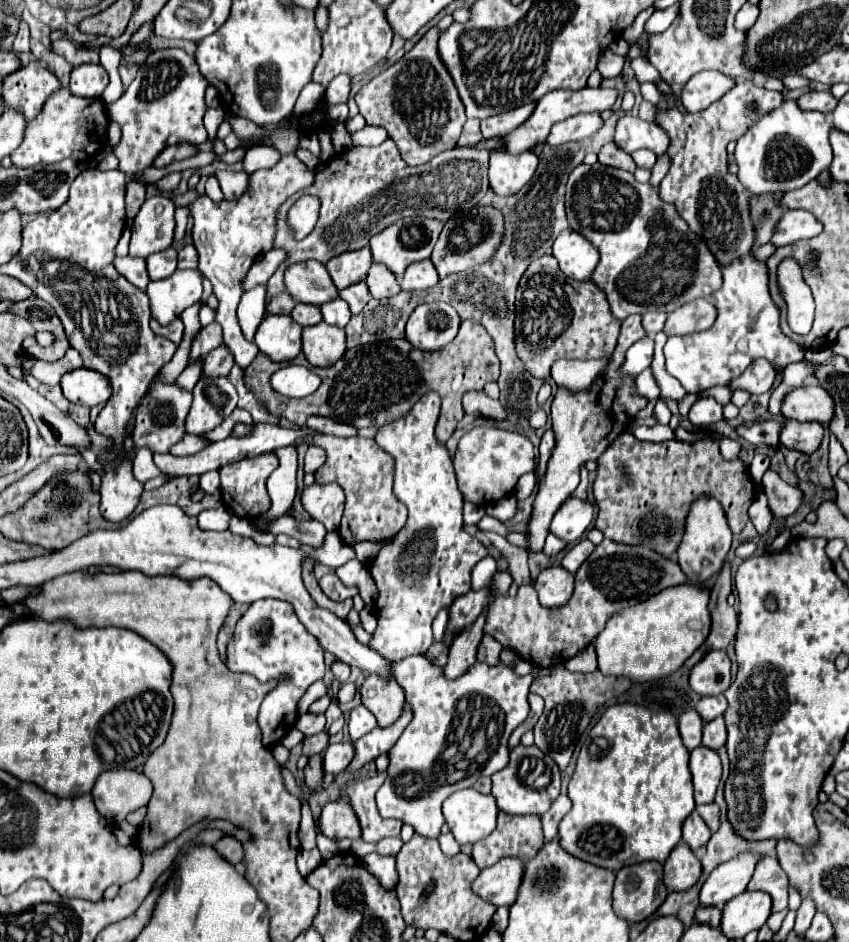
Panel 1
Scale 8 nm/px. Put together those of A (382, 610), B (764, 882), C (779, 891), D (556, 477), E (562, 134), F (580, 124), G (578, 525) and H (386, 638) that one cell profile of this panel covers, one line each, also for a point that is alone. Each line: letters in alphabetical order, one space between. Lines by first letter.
A H
B C
D
E F
G

